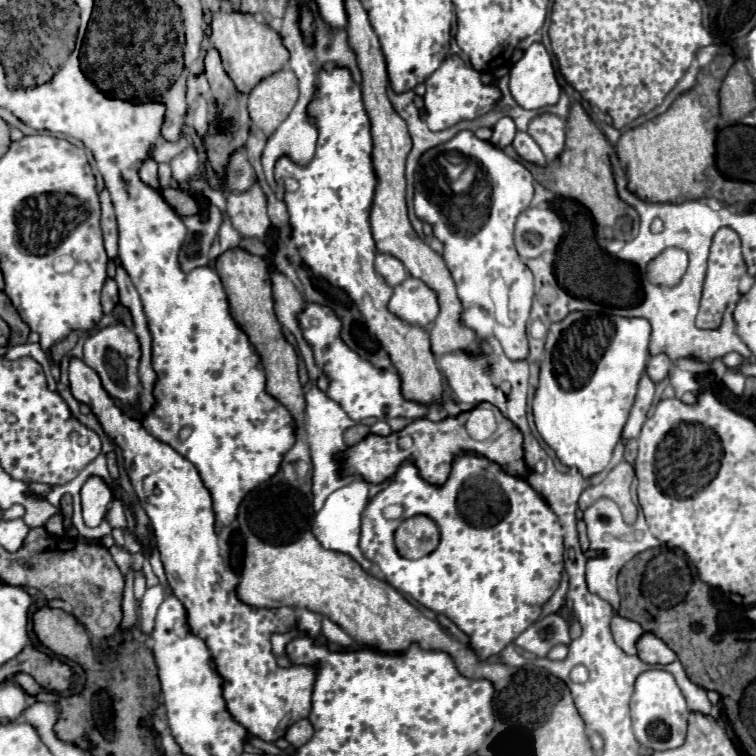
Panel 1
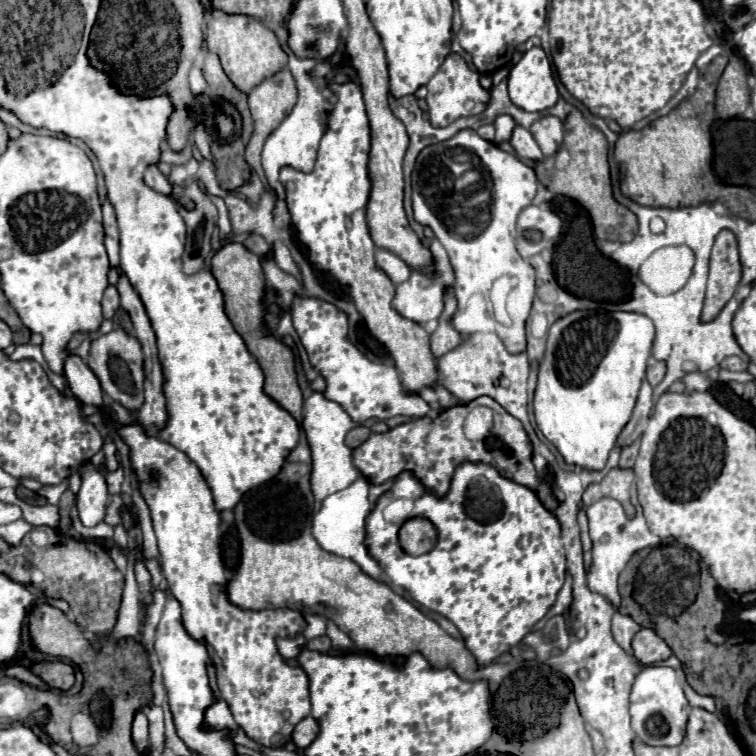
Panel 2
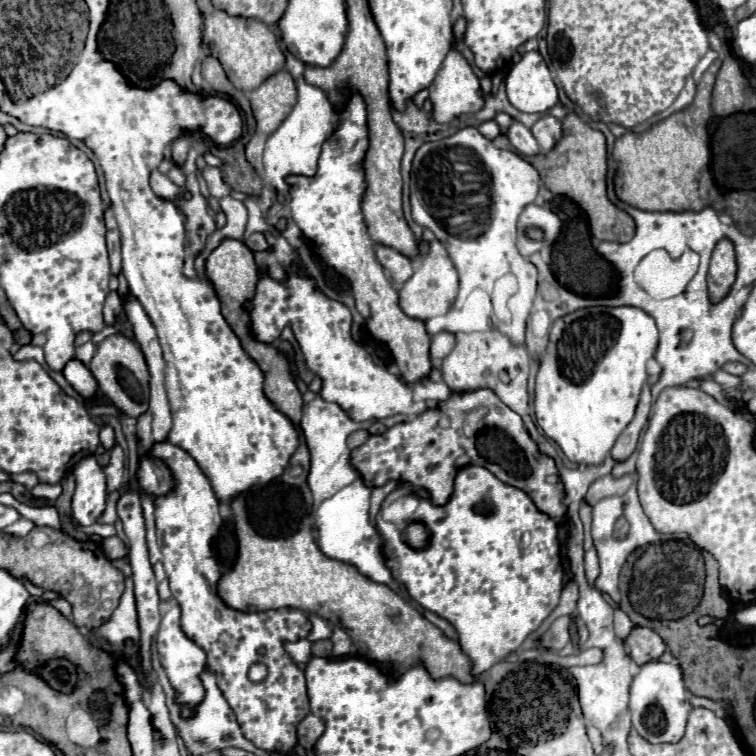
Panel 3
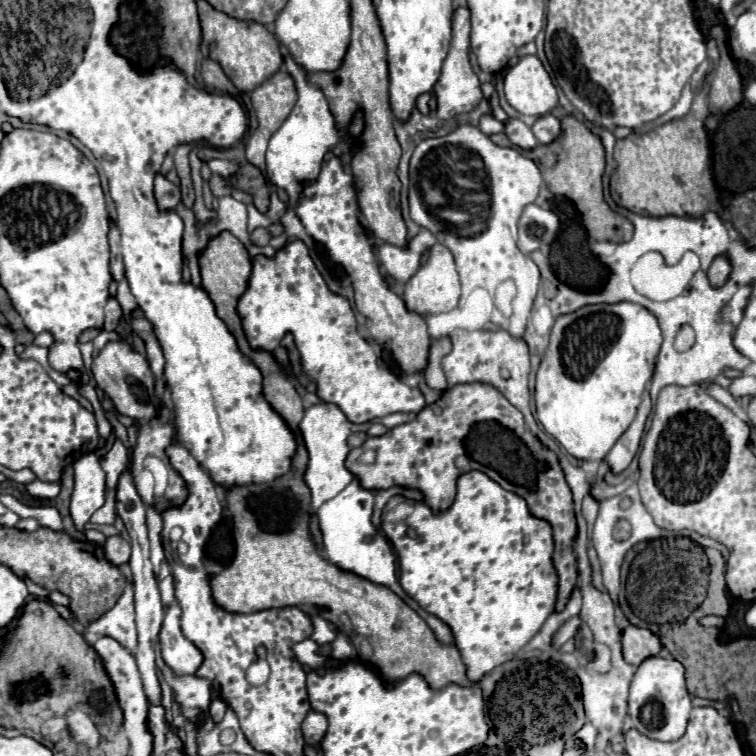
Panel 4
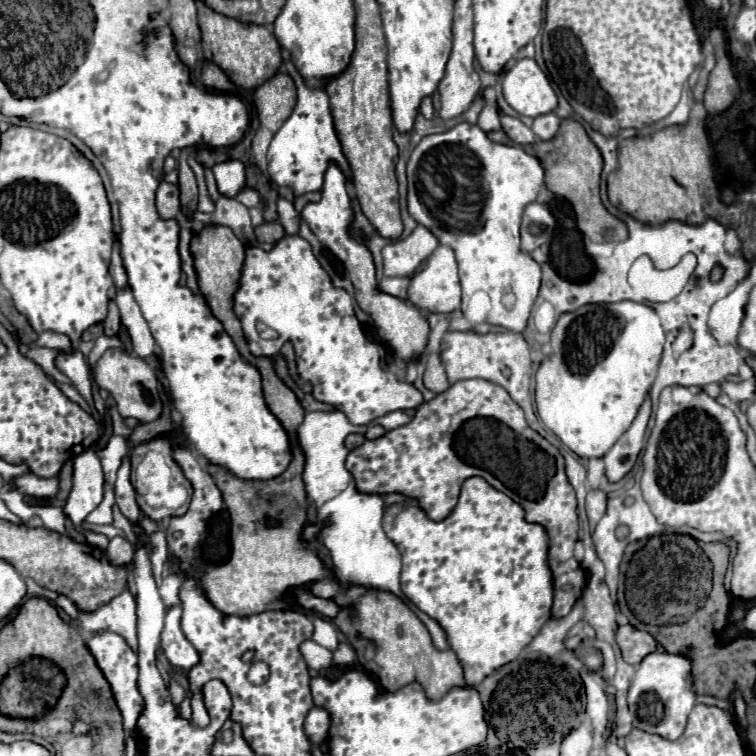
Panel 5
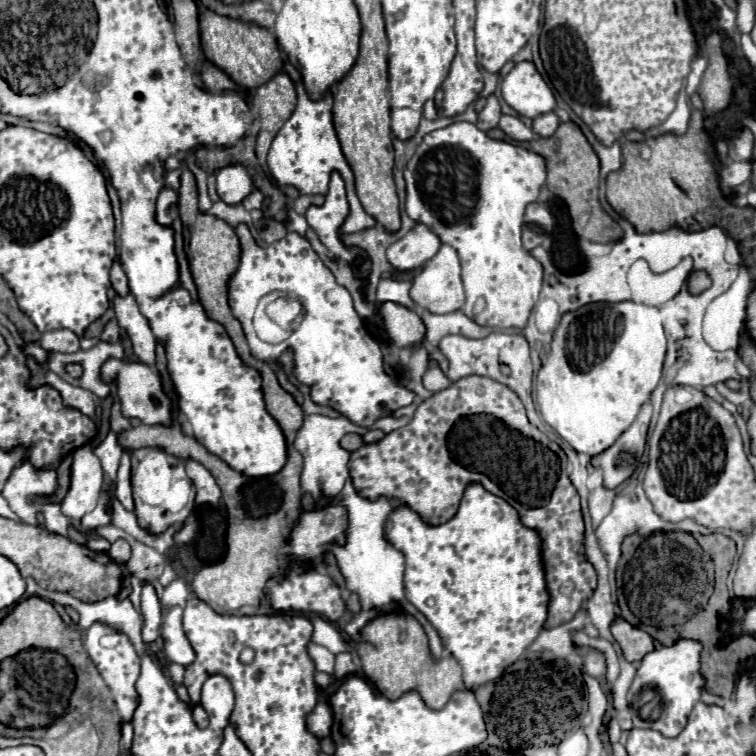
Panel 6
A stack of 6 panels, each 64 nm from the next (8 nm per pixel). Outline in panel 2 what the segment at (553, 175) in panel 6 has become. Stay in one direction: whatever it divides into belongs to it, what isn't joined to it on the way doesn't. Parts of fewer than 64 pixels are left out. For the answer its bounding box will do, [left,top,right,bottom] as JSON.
[530,108,638,242]

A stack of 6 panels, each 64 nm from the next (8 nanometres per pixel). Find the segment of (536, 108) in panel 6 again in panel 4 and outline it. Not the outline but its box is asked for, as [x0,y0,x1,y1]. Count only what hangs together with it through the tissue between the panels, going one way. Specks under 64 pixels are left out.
[504,56,558,116]

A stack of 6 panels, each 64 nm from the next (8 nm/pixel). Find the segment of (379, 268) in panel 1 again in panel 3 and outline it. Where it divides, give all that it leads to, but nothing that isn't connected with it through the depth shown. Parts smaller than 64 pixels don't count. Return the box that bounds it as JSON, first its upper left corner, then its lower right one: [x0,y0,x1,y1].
[376,246,412,284]

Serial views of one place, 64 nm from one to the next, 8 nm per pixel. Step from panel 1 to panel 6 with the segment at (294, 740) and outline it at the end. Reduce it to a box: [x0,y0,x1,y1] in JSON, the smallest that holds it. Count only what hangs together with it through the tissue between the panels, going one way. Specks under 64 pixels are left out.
[306,700,332,740]

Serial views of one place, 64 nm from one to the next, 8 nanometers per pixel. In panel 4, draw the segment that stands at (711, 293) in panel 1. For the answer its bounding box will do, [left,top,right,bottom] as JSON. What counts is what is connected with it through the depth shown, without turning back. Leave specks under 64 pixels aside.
[708,254,732,288]

